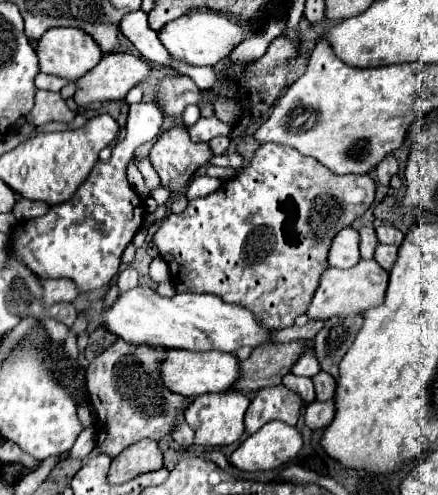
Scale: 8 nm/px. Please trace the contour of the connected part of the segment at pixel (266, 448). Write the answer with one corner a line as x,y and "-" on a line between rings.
267,422
251,434
231,454
231,464
243,472
275,470
289,462
301,450
303,440
297,428
283,422

